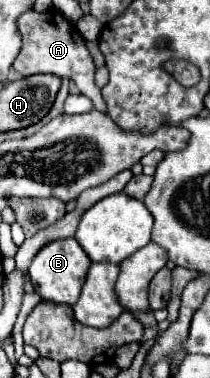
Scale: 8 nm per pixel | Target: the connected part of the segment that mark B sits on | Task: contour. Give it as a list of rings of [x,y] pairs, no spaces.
[[[60,238],[60,240],[52,240],[44,248],[40,248],[40,252],[34,256],[34,260],[30,264],[28,274],[32,278],[34,290],[44,300],[74,306],[80,296],[80,290],[86,280],[86,272],[88,272],[90,264],[92,262],[90,262],[88,254],[82,250],[82,246],[78,244],[76,238]]]

